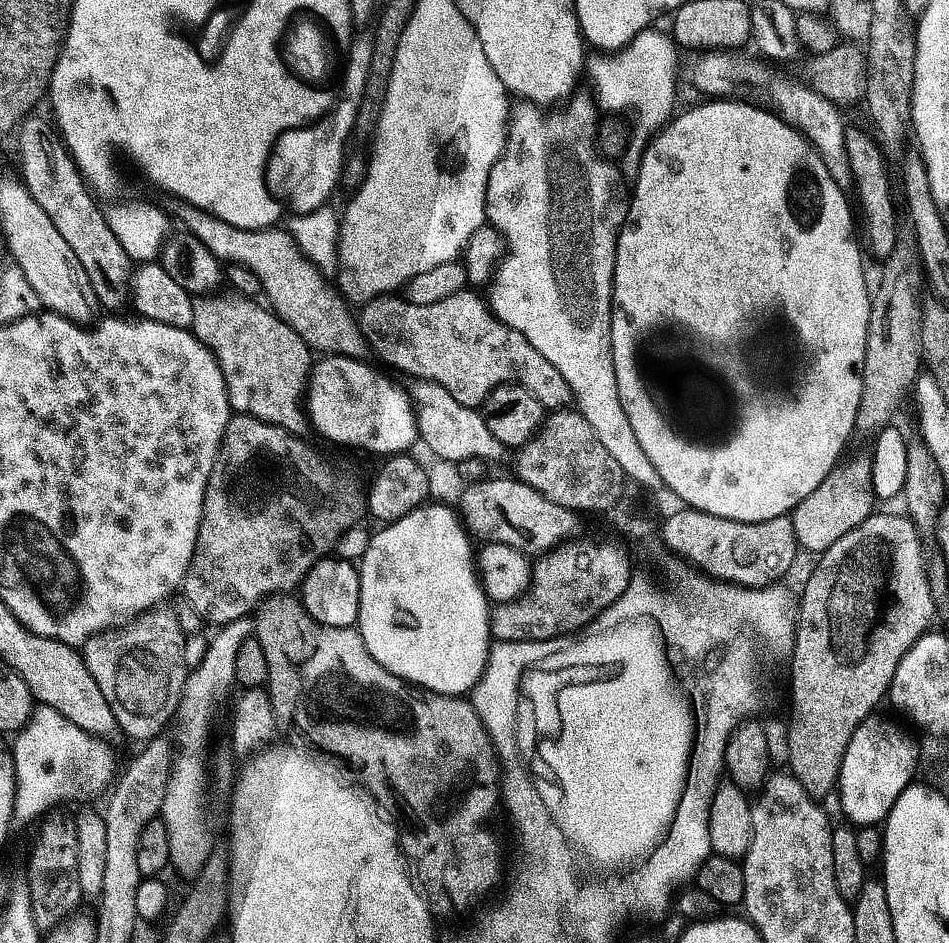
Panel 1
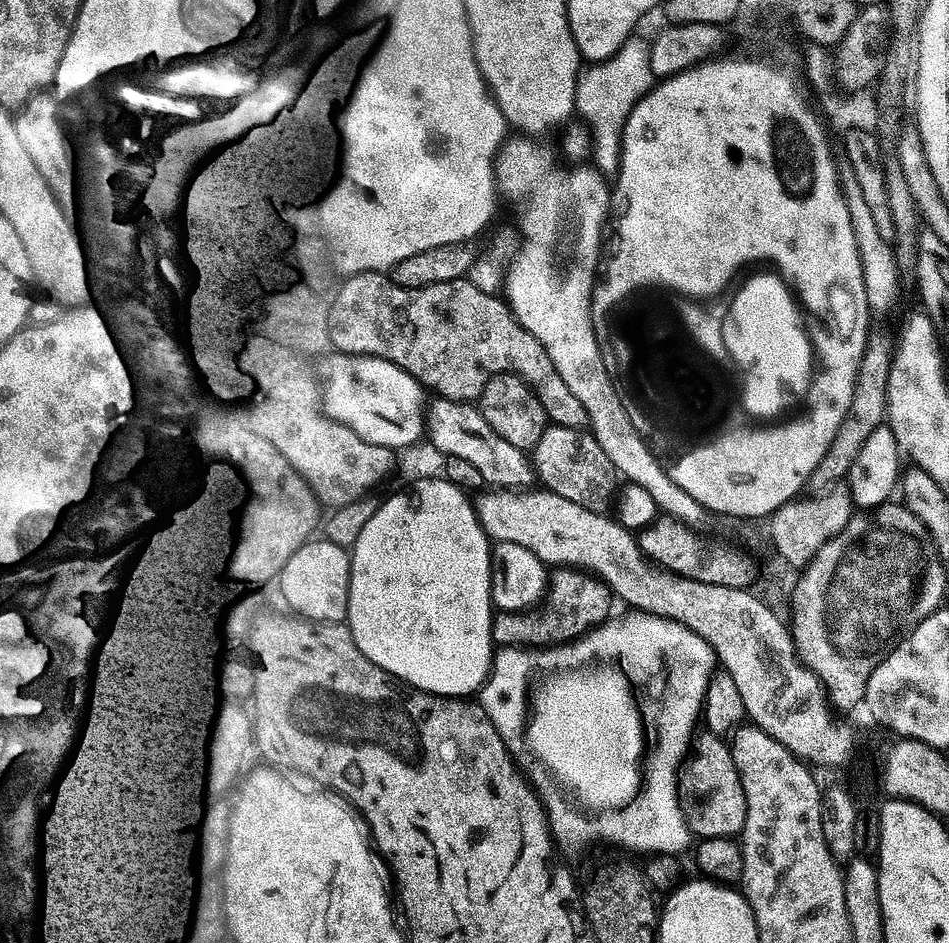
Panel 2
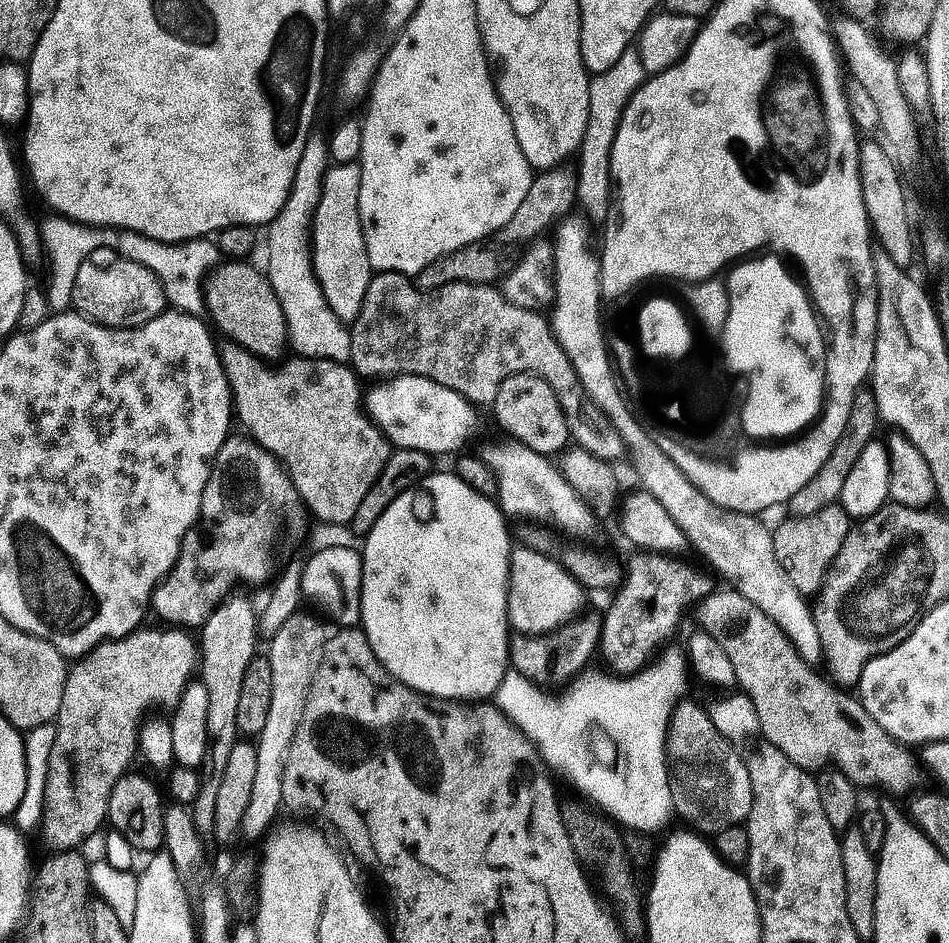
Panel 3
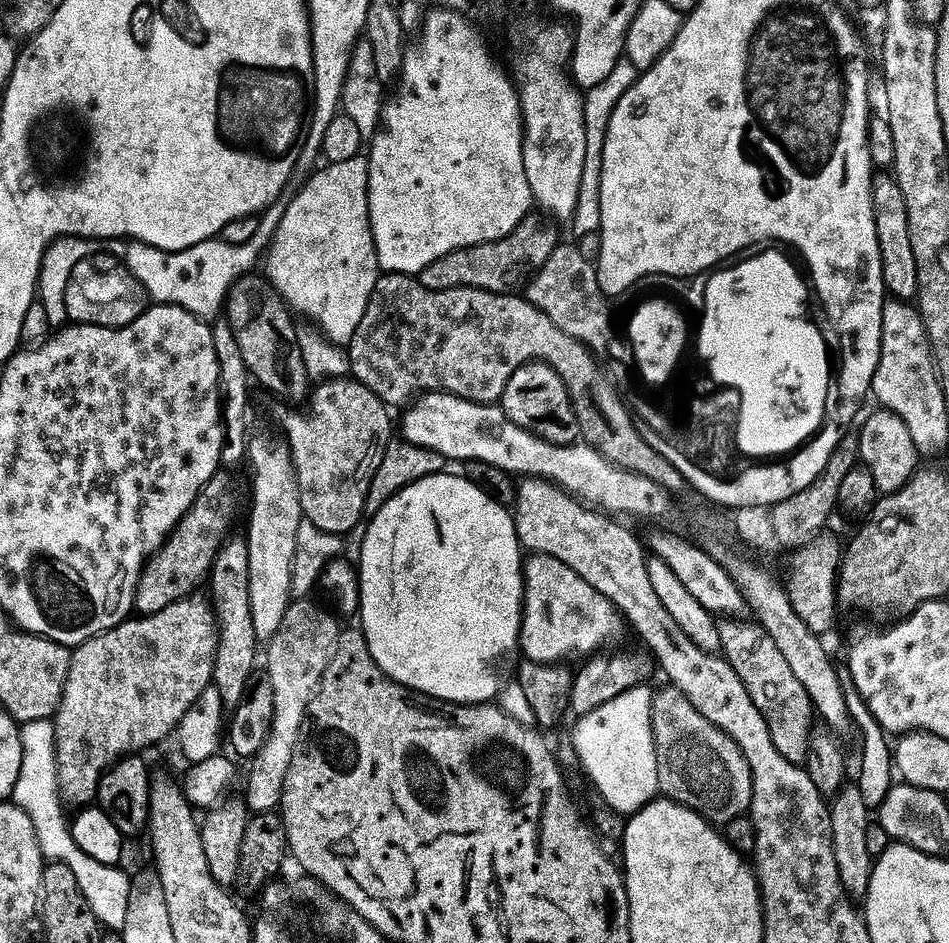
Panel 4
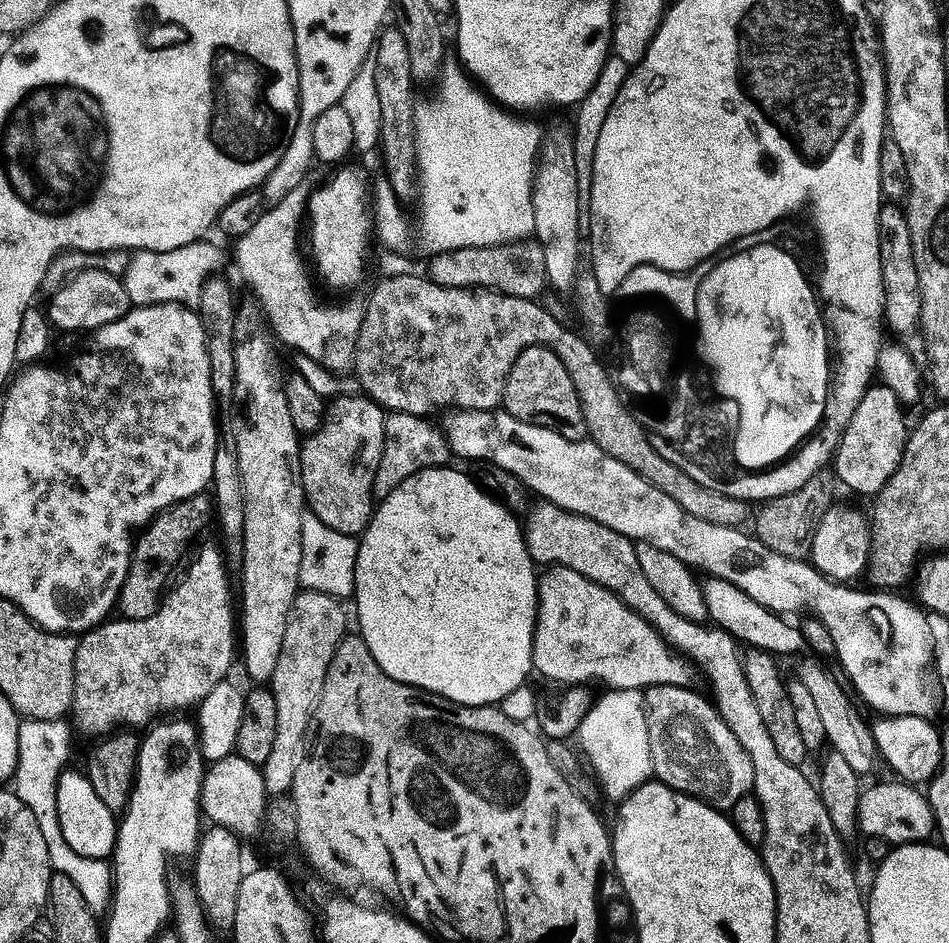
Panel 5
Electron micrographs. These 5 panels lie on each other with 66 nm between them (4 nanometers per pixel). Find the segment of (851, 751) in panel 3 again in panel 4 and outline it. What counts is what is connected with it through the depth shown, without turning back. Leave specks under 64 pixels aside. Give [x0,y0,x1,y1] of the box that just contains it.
[719,618,814,766]

